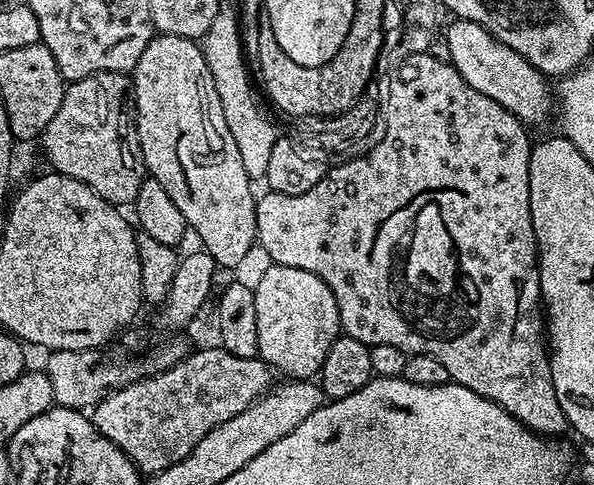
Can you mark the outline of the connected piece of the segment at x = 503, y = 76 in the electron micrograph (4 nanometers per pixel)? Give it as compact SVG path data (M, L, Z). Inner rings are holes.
M453 18L448 32L443 32L442 38L450 45L452 66L462 73L462 77L478 93L486 93L490 101L498 101L515 119L525 125L544 123L548 119L548 110L553 110L554 95L548 92L549 80L522 53L514 53L510 45L498 41L482 25L474 21Z

